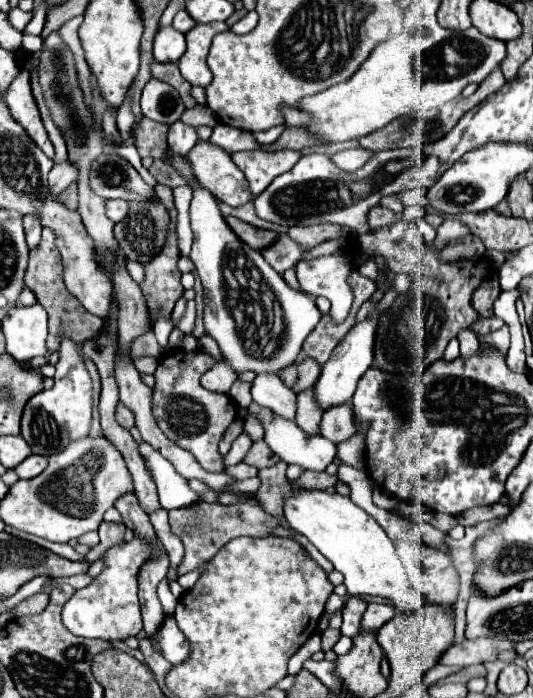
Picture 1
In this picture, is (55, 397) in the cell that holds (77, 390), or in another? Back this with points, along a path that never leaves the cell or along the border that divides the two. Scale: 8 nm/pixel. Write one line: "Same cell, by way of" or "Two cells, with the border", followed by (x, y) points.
Same cell, by way of (73, 395)

